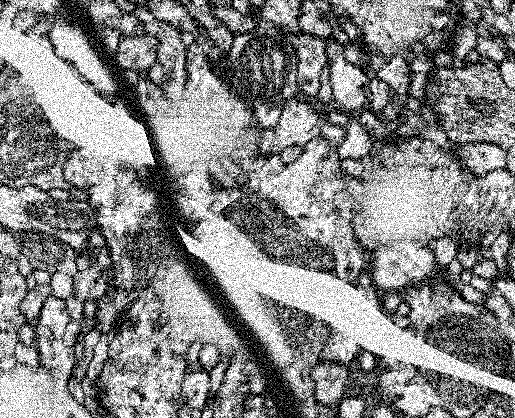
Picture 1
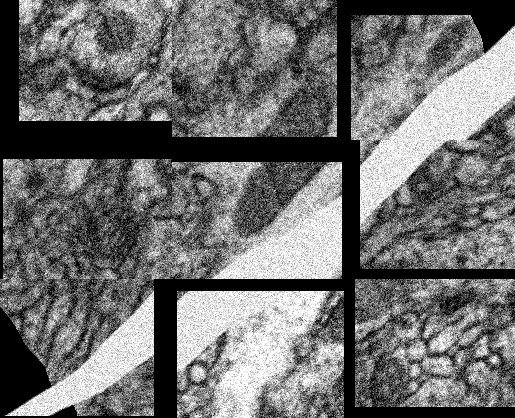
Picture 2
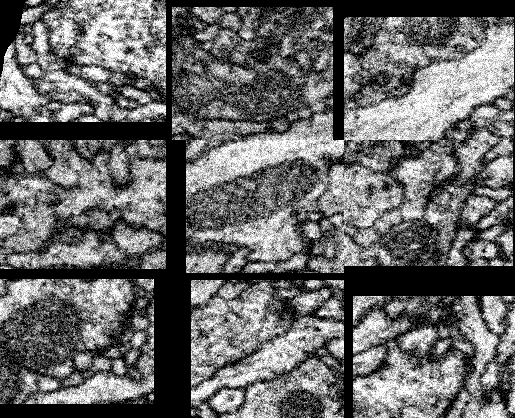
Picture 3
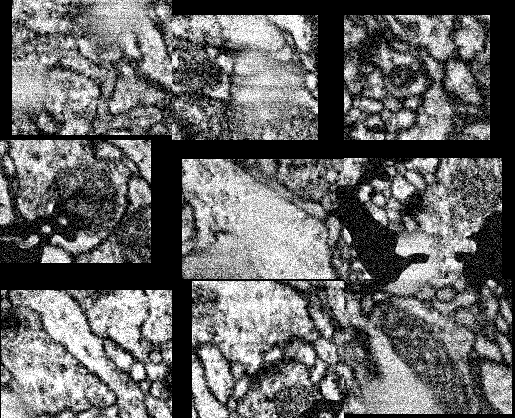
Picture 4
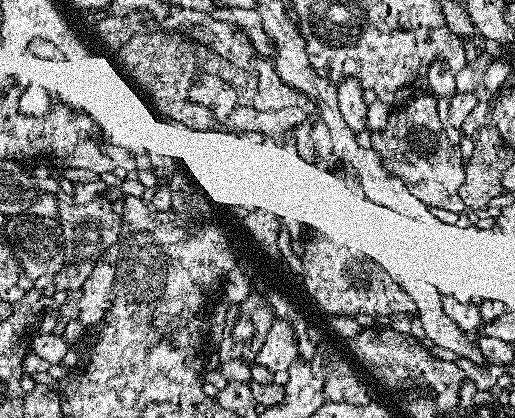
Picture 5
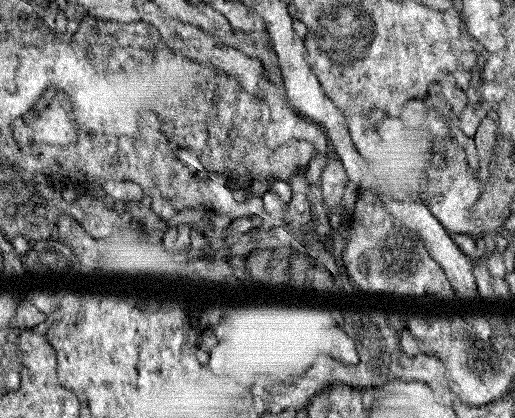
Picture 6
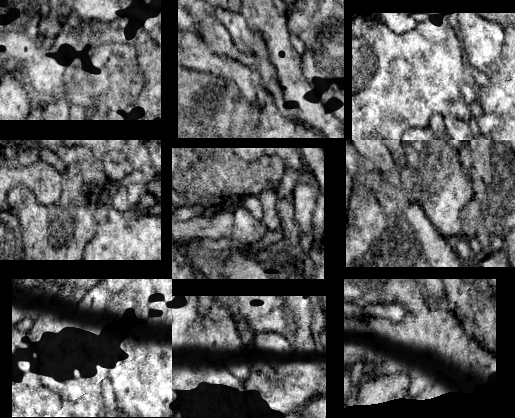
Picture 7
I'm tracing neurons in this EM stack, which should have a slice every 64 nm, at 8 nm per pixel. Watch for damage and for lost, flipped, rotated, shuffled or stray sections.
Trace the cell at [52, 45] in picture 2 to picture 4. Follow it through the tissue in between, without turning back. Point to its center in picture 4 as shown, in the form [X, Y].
[326, 349]

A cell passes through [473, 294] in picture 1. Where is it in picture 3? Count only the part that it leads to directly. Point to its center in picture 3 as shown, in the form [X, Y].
[83, 360]

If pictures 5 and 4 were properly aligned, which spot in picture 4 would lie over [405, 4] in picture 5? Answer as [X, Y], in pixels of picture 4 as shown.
[262, 285]

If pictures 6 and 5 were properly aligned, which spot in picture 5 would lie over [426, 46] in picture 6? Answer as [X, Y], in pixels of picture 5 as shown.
[422, 32]

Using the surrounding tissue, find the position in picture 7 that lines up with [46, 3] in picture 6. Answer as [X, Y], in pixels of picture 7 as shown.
[28, 8]

